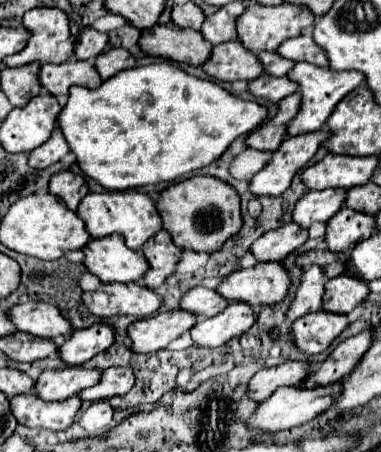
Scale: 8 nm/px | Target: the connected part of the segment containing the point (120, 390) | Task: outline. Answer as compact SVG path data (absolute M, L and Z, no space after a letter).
M107 368L103 370L103 376L99 384L83 390L79 396L83 400L101 400L101 398L111 398L117 394L127 394L135 384L135 374L129 368Z

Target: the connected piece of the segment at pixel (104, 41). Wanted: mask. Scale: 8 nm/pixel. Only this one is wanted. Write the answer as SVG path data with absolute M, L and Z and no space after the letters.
M85 28L75 46L75 58L79 60L95 60L109 44L107 34L97 32L95 28Z

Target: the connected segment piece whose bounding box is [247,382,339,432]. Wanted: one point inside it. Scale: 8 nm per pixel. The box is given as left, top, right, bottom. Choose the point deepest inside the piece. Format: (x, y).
(291, 406)

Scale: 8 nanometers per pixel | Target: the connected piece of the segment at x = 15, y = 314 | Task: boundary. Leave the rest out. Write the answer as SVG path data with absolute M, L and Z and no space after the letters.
M25 302L11 308L11 322L21 332L29 332L55 342L65 342L71 336L71 322L47 302Z

